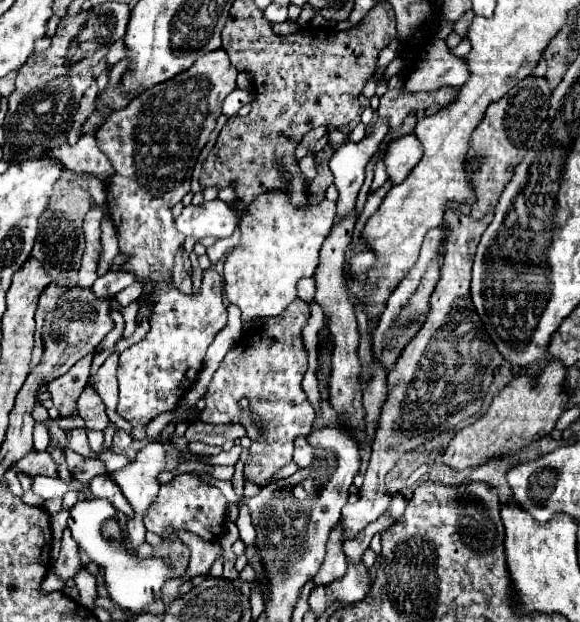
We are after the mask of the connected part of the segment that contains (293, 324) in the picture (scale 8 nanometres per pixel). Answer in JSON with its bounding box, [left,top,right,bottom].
[203,299,315,487]

